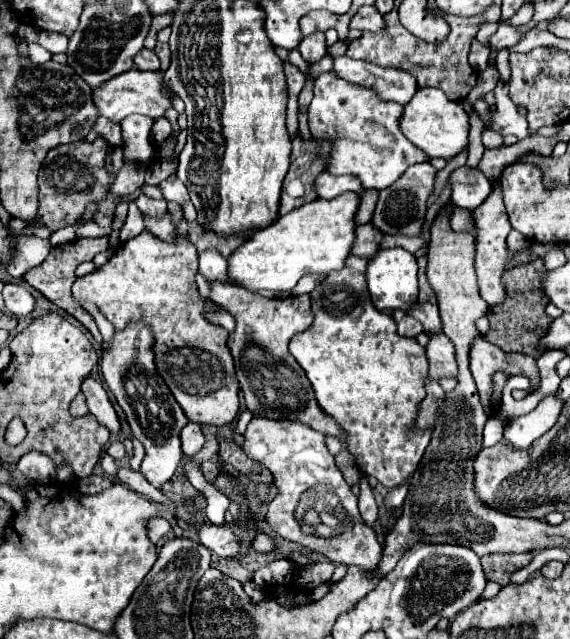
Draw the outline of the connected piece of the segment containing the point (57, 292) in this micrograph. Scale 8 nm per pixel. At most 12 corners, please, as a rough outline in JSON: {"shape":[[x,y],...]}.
{"shape":[[109,238],[55,246],[23,282],[75,316],[103,342],[93,318],[73,300],[75,268],[109,248]]}

